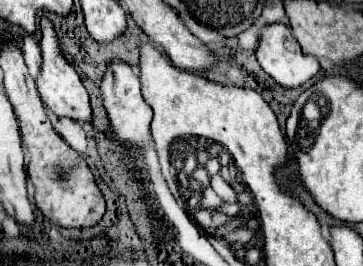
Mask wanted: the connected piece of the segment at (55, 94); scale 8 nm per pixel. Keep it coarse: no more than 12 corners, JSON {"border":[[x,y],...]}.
{"border":[[41,19],[43,103],[55,117],[91,123],[87,89]]}

